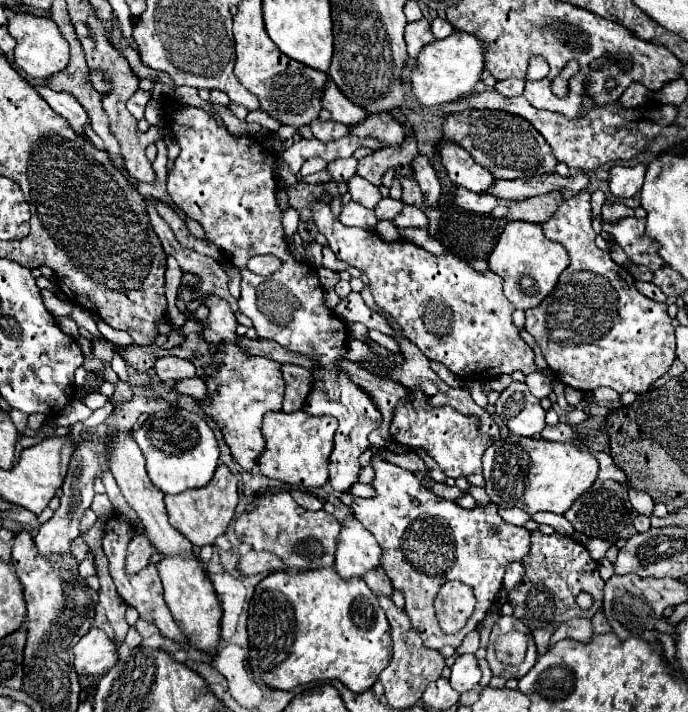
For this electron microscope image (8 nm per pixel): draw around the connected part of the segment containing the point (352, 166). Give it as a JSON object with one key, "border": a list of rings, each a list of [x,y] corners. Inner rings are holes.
{"border":[[[350,156],[346,160],[332,160],[332,162],[328,162],[328,172],[332,174],[334,180],[348,182],[350,176],[356,174],[356,158]]]}

